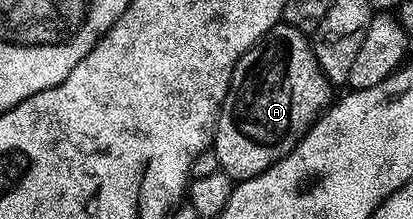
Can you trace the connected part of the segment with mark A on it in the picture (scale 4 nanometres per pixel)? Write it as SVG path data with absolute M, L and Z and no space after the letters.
M284 22L275 25L265 39L239 58L231 74L229 89L217 115L217 127L213 129L211 150L217 155L218 169L226 172L234 182L263 174L263 170L283 159L297 145L314 120L325 111L331 100L329 91L331 85L315 62L313 45L306 33Z

